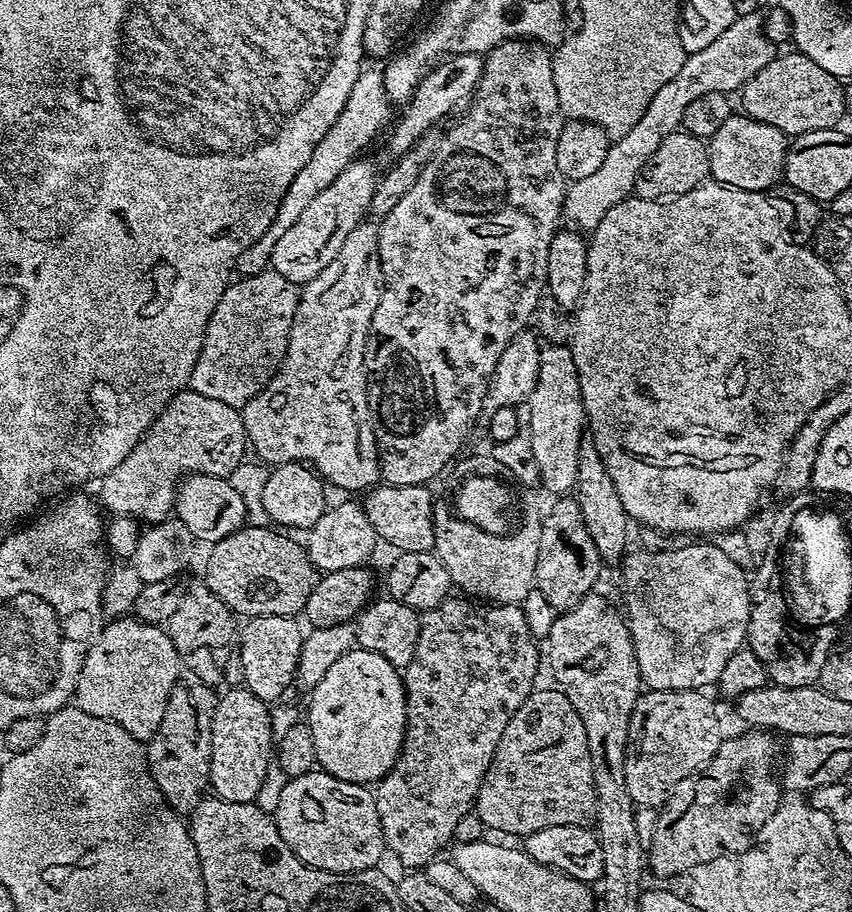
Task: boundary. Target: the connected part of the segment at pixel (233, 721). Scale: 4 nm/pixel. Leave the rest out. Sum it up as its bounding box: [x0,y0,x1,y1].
[210,686,274,803]

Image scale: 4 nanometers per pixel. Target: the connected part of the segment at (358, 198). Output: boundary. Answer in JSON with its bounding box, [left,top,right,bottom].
[271,158,378,286]

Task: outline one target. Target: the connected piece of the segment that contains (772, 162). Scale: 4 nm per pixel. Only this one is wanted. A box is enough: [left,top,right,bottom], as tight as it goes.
[707,114,789,193]

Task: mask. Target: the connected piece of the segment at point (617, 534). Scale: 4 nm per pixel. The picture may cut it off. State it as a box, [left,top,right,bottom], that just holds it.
[574,438,630,561]

